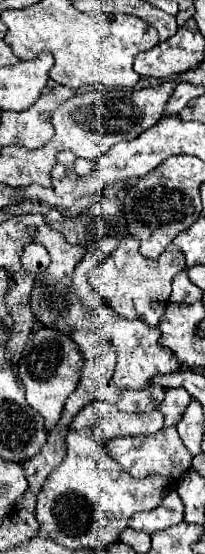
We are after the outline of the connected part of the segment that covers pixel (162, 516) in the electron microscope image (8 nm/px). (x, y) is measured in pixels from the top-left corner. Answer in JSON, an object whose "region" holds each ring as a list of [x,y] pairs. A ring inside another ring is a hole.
{"region":[[[171,492],[161,506],[147,510],[147,512],[137,512],[129,518],[129,528],[133,530],[143,530],[143,532],[159,532],[165,530],[173,524],[179,524],[183,520],[183,502],[177,492]]]}

